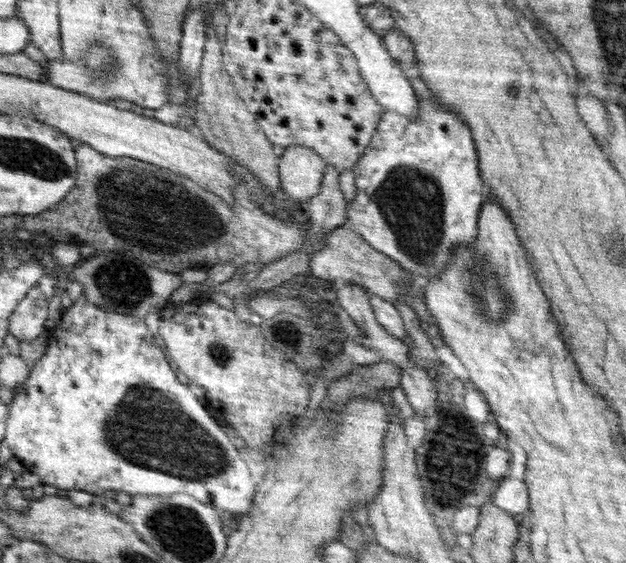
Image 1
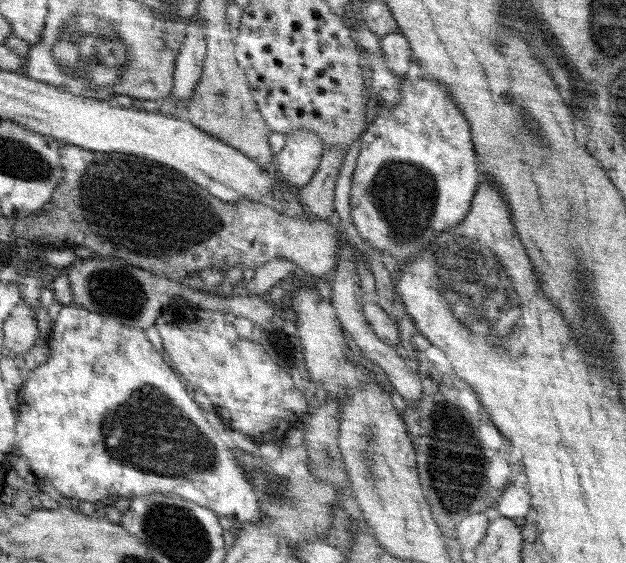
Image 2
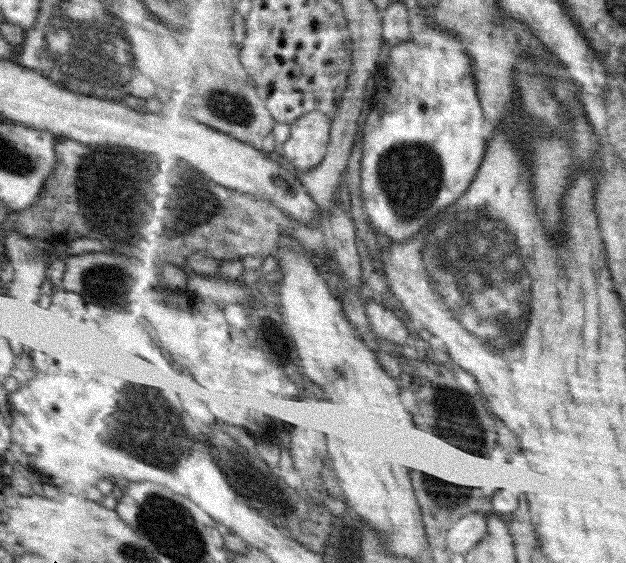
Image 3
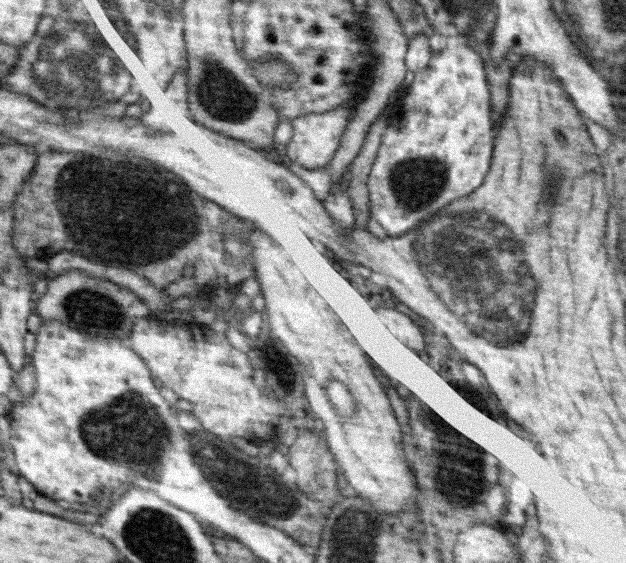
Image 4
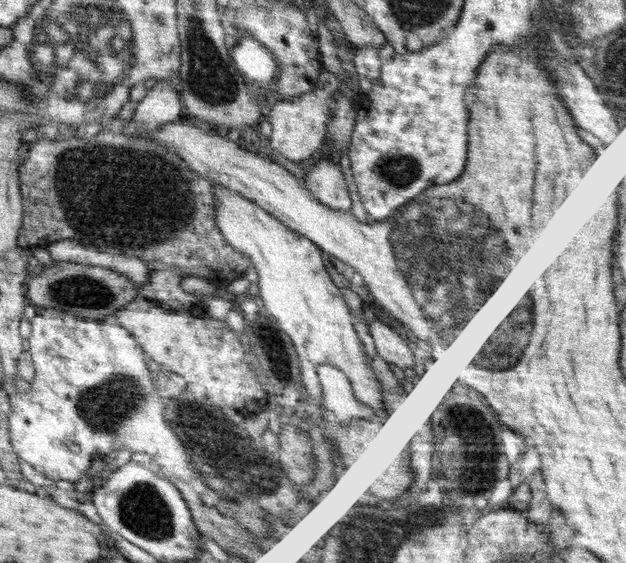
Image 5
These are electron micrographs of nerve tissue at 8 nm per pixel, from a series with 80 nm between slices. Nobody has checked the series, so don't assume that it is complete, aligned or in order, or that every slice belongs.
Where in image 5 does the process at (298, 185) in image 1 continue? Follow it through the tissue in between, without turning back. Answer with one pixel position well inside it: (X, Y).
(296, 127)

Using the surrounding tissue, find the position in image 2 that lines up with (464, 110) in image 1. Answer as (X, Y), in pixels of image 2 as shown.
(459, 113)

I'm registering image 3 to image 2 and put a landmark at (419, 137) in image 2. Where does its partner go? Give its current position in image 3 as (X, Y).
(422, 112)

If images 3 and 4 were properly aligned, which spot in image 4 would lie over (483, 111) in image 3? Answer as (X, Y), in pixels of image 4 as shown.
(489, 131)

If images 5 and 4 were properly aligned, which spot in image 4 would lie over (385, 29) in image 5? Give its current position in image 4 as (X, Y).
(432, 23)

